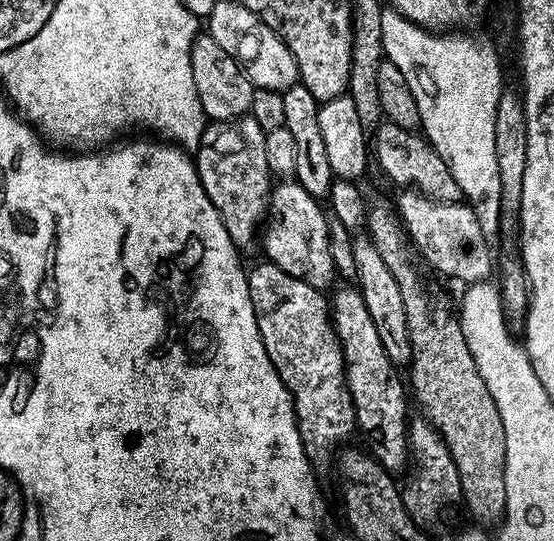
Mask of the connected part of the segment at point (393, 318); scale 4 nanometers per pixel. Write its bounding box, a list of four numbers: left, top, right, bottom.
[352,233,411,365]

